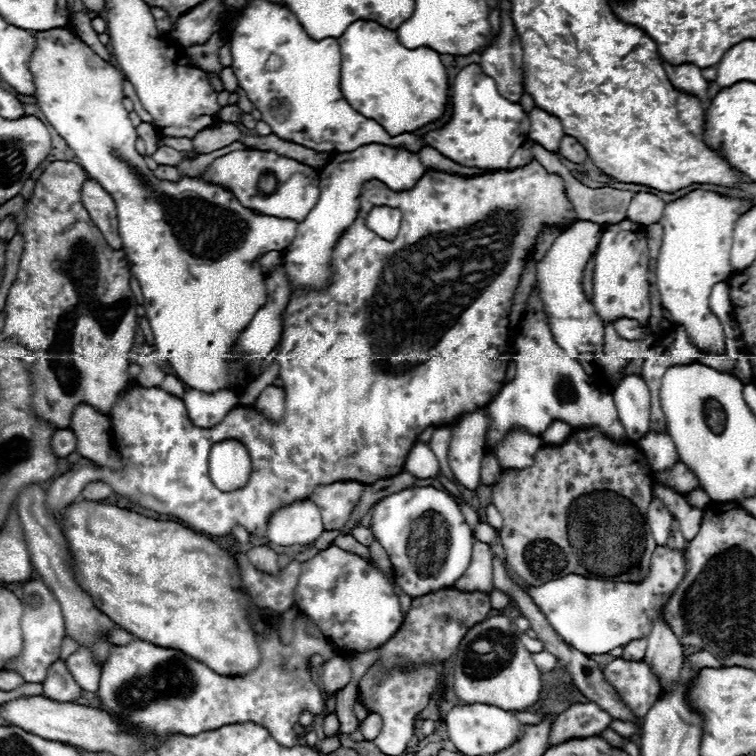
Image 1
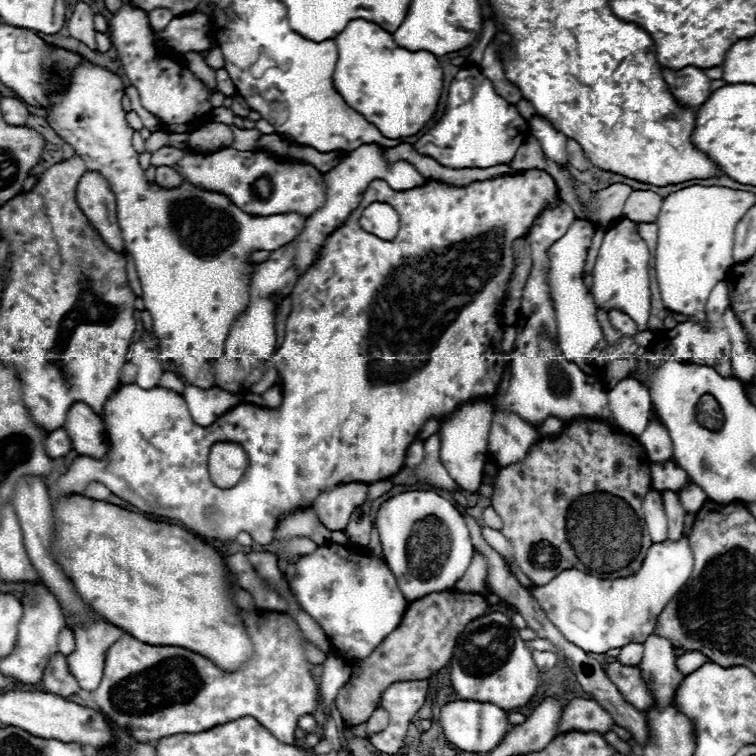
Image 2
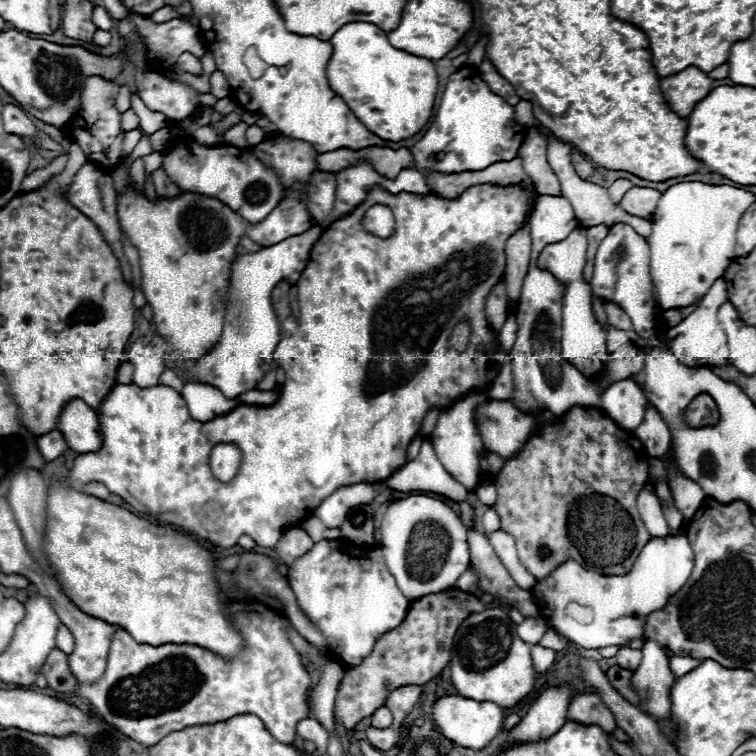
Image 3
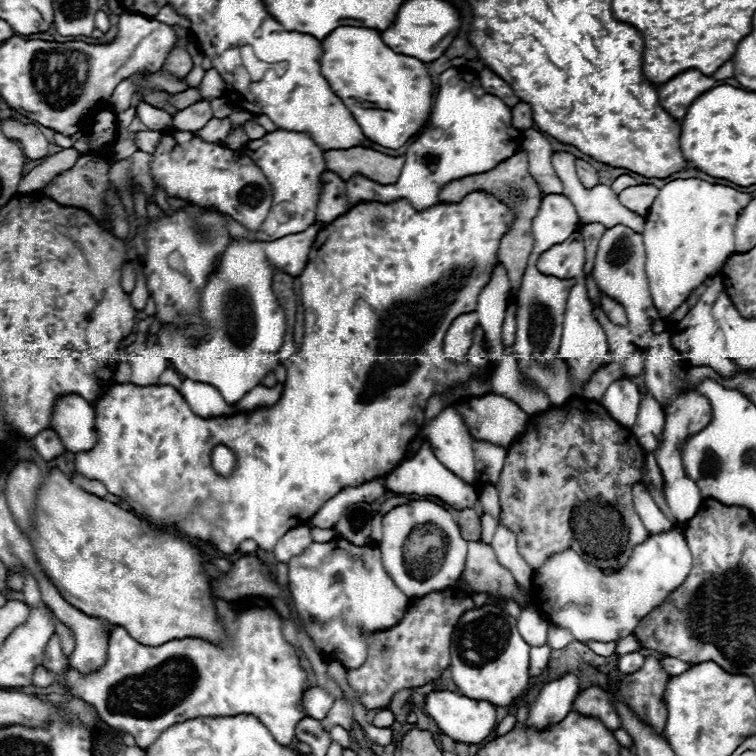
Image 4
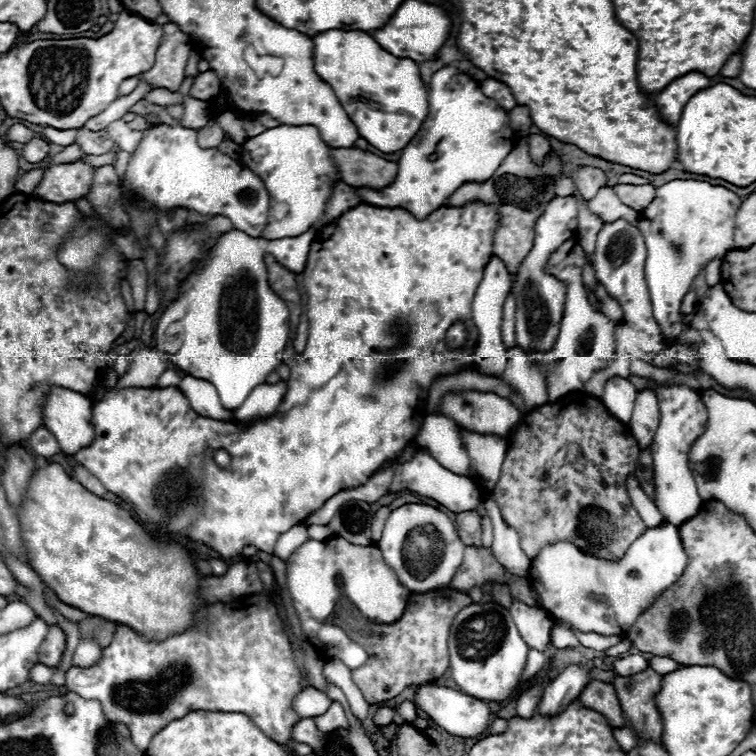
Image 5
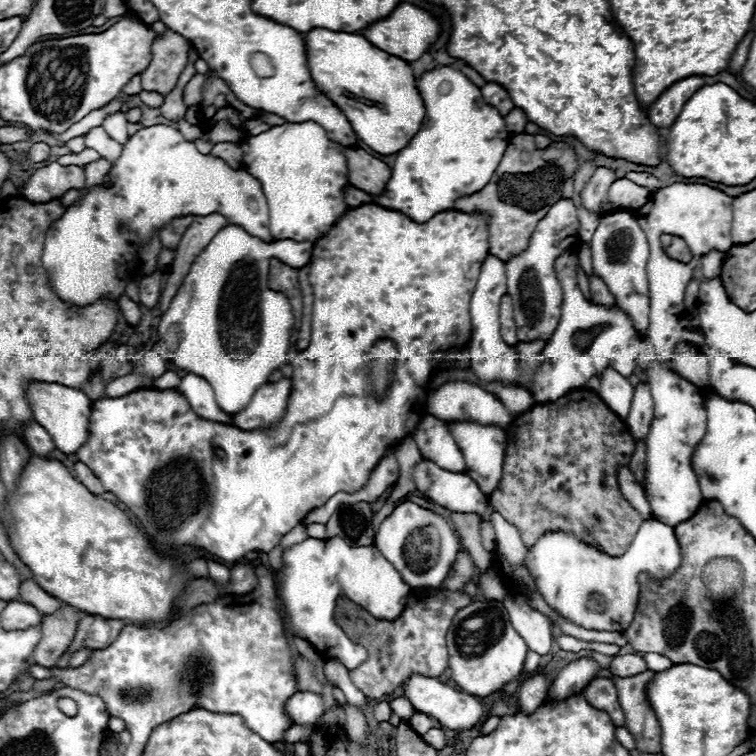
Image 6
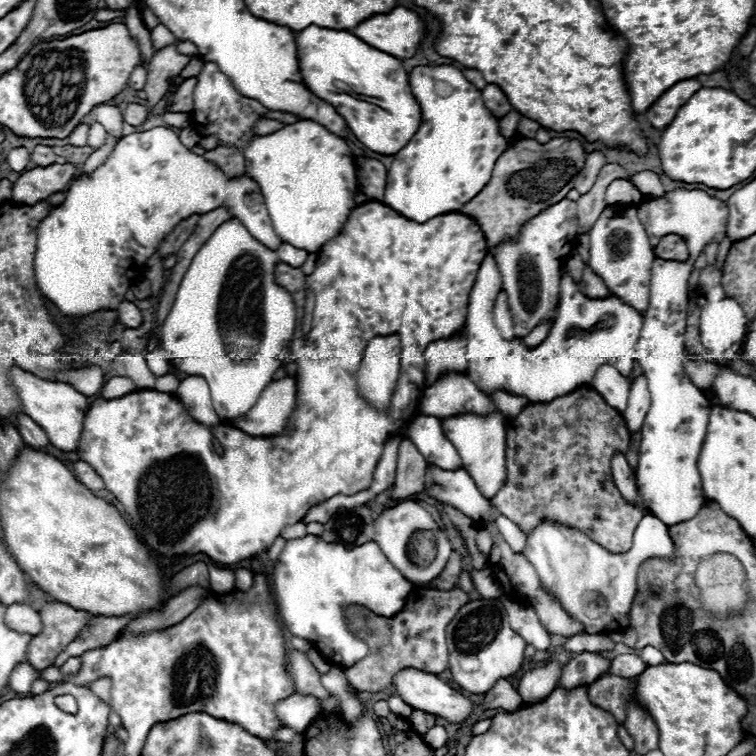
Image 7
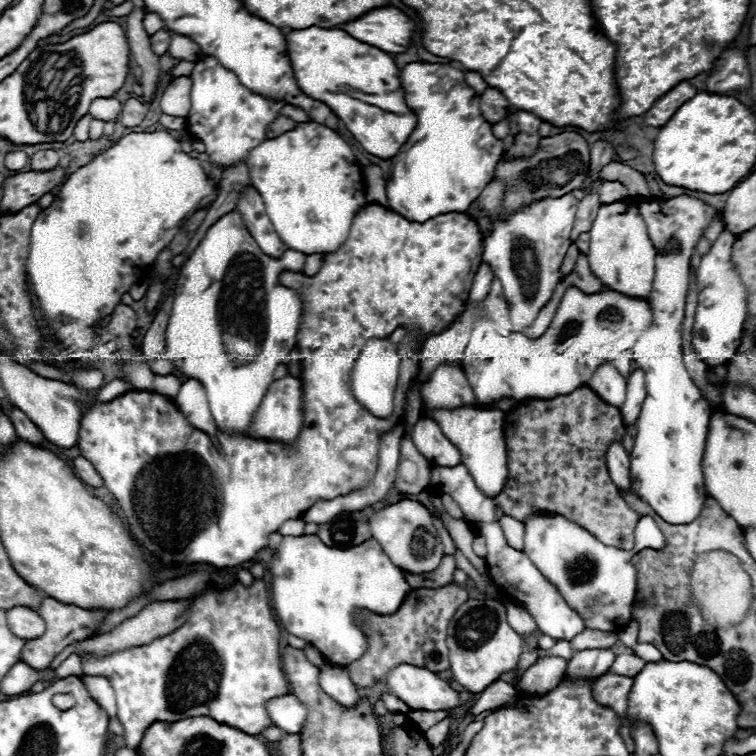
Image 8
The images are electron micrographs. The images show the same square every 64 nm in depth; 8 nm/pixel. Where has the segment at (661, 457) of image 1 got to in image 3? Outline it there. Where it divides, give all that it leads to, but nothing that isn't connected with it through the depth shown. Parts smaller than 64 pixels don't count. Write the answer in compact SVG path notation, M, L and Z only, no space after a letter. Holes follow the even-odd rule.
M650 402L646 406L644 418L642 418L640 426L634 430L634 434L644 444L646 452L652 458L664 456L668 452L668 448L670 448L670 432L668 432L668 426L662 420L660 412Z

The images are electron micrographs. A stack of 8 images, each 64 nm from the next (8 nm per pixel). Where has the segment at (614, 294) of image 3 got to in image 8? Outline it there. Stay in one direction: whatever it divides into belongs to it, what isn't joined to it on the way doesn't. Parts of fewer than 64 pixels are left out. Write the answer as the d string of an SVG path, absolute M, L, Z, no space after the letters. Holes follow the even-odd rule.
M620 200L602 204L596 220L590 228L590 250L588 262L594 276L610 290L628 296L648 296L654 280L654 256L656 248L646 230L646 222L640 216L636 200Z

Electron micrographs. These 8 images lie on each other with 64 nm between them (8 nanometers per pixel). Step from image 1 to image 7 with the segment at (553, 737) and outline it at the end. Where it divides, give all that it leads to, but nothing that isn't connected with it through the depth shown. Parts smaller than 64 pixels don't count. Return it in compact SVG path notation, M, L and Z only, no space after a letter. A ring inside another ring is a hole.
M604 674L588 686L590 700L596 706L612 712L618 724L626 720L628 692L630 692L630 680L622 676L614 676L614 674Z

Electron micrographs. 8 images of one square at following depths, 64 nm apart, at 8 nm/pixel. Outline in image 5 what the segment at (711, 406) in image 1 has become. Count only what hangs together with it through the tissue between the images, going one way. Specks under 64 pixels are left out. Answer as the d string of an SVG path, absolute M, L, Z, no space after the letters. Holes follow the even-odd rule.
M664 384L656 388L656 400L660 410L660 422L654 432L650 450L652 450L652 466L654 466L654 504L658 512L664 516L668 524L680 526L682 522L690 520L694 514L698 514L702 498L696 488L696 480L692 476L690 464L688 464L688 452L692 444L704 434L708 412L706 406L698 394L698 390L692 390L684 384Z

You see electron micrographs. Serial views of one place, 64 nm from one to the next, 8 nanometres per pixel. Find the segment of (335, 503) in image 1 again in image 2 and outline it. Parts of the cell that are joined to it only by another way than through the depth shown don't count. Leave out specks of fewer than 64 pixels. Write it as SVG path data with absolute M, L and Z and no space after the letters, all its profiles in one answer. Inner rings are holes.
M350 482L322 492L314 500L314 510L328 530L344 530L354 508L368 500L368 484Z

